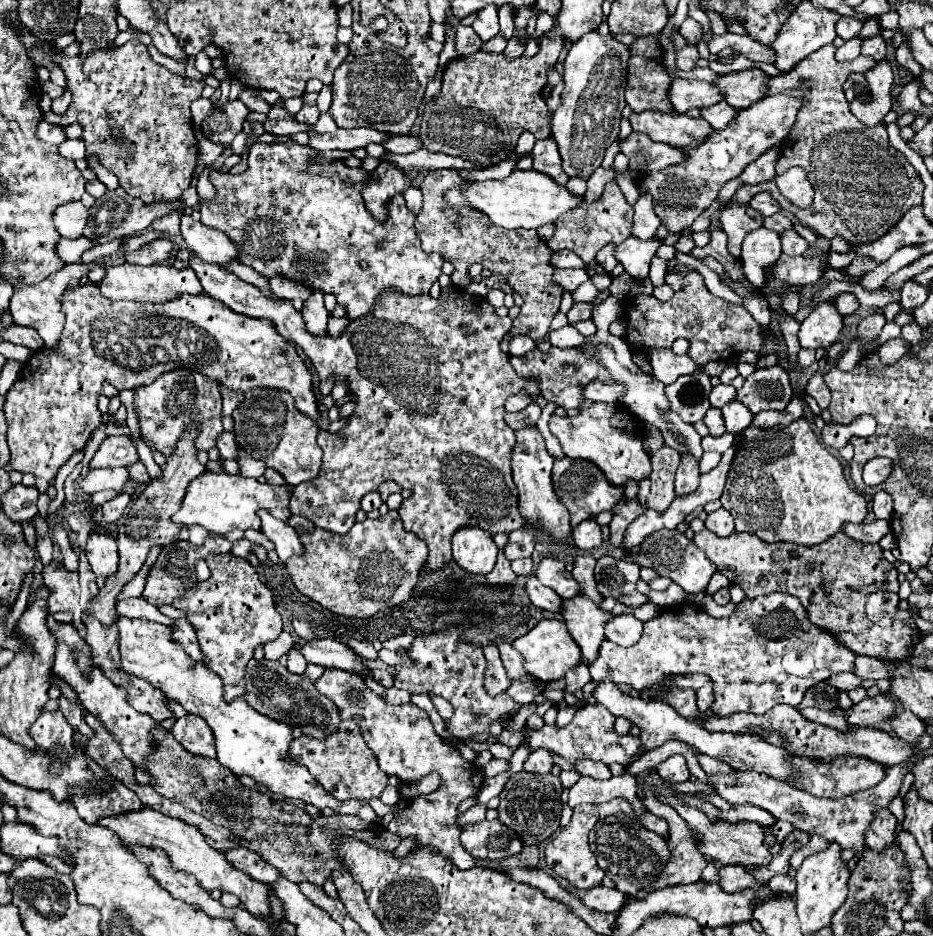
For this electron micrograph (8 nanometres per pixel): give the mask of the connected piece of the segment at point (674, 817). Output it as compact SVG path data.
M637 786L637 796L639 796L639 800L643 802L643 806L645 806L651 814L657 814L659 818L663 818L663 820L669 824L669 840L667 840L667 846L669 846L669 860L667 860L663 872L659 874L659 880L657 880L653 886L641 888L637 894L627 896L625 904L627 904L629 900L633 900L633 898L641 900L641 898L645 898L649 892L653 892L653 890L661 890L661 888L675 886L675 884L691 884L691 882L697 882L697 880L701 880L701 872L703 872L703 868L707 866L705 856L697 850L697 840L693 838L693 832L689 830L689 826L685 826L685 822L681 822L679 814L677 814L671 806L661 806L661 802L655 800L655 788L653 788L653 786Z

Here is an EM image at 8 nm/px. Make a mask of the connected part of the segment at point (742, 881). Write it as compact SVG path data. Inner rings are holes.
M723 866L719 870L719 884L723 890L727 892L737 892L737 890L745 890L749 886L761 886L759 882L755 882L743 866Z

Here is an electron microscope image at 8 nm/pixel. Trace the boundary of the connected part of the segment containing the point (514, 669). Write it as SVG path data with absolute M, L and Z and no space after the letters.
M499 642L499 654L501 654L501 662L503 662L503 666L505 666L511 680L527 676L525 668L523 668L521 654L509 642Z

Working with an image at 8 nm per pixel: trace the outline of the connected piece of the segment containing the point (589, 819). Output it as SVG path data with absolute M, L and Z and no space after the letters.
M615 798L615 800L605 802L605 804L583 804L583 806L573 808L573 818L571 818L571 822L569 822L569 824L557 834L557 838L553 838L551 844L547 844L547 848L545 848L545 862L547 862L547 866L549 866L557 876L561 876L563 880L571 882L575 888L589 890L591 886L601 884L605 872L597 866L597 860L593 858L593 852L591 852L589 846L587 846L587 834L589 834L591 826L593 826L597 820L601 820L601 818L605 818L605 816L609 816L609 814L619 814L619 812L623 812L623 814L635 814L633 808L629 806L629 802L627 802L625 798Z

